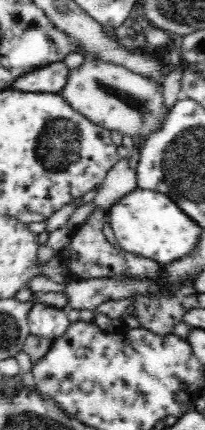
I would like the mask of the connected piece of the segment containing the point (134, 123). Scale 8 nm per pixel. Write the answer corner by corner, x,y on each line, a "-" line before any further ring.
86,60
76,69
71,69
67,73
67,82
58,95
95,125
101,125
110,131
115,129
122,135
139,133
141,139
153,133
153,129
161,125
169,111
163,105
163,89
125,67
97,60

